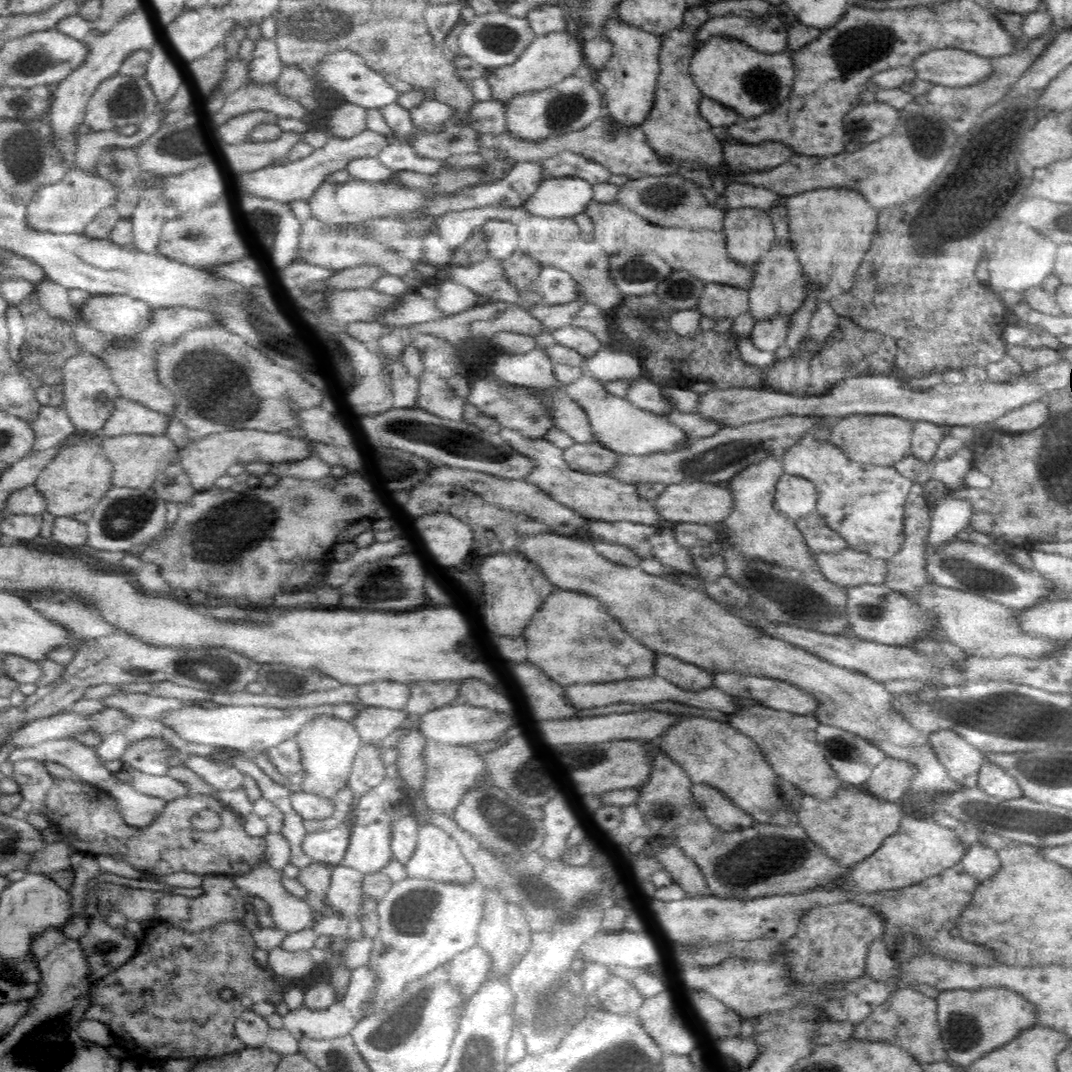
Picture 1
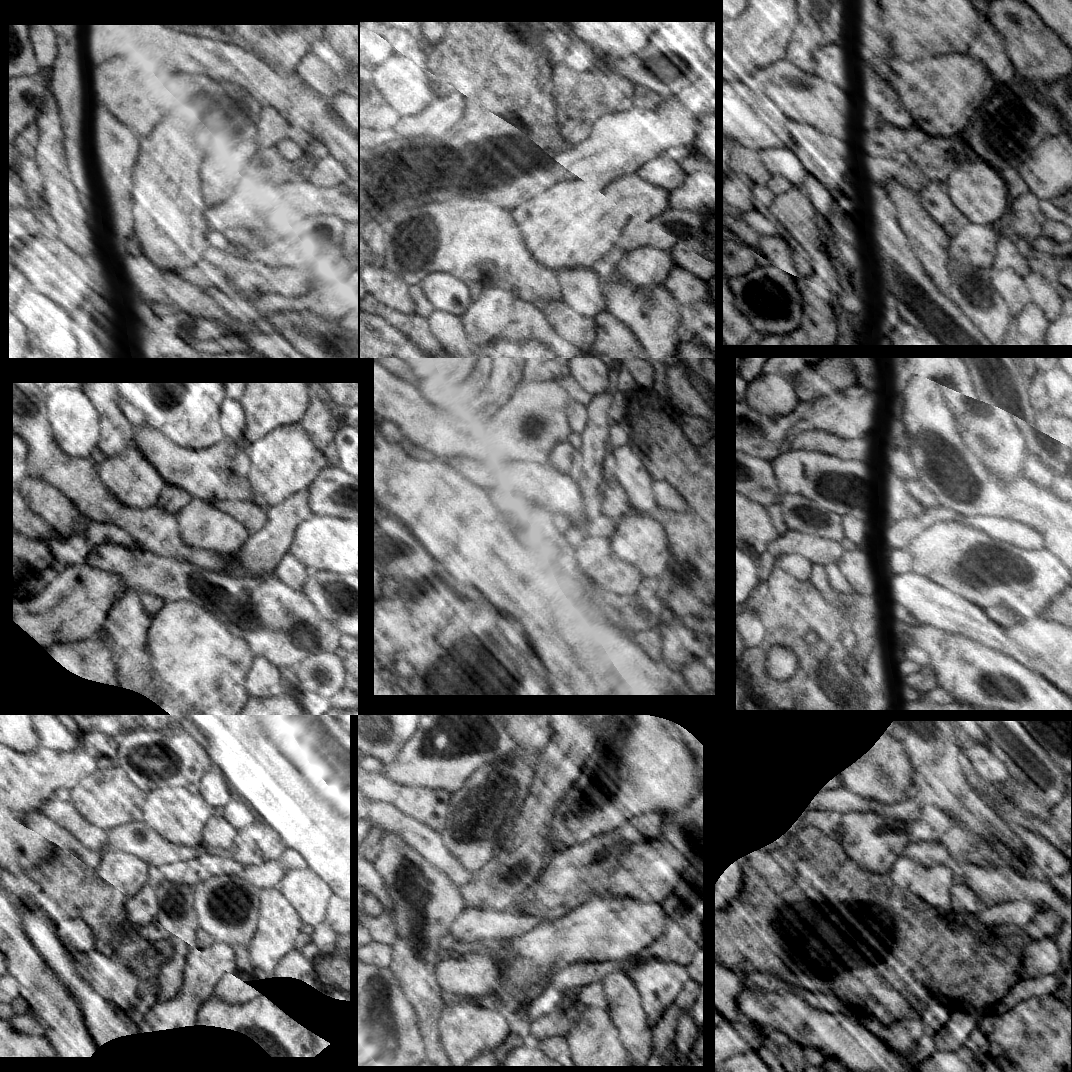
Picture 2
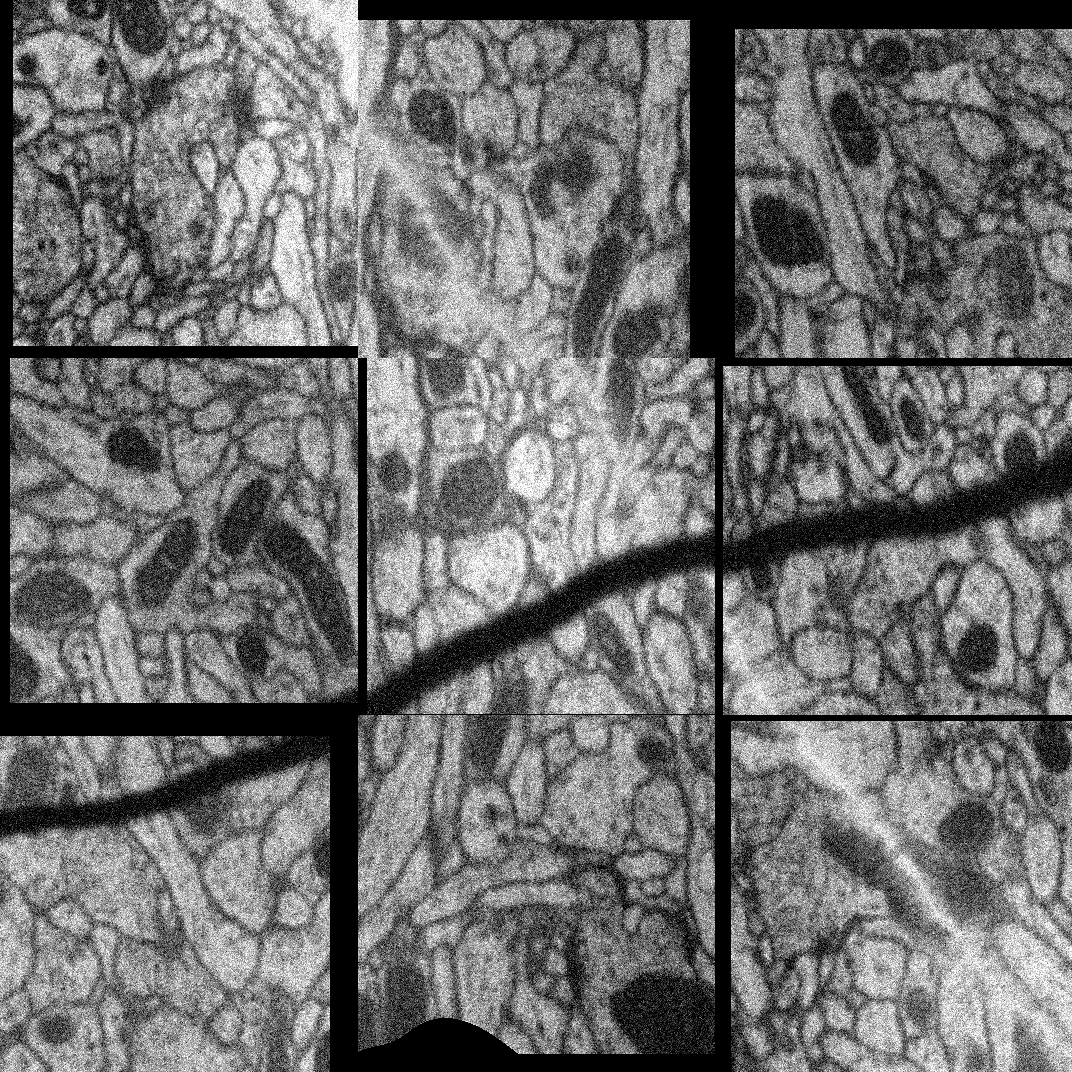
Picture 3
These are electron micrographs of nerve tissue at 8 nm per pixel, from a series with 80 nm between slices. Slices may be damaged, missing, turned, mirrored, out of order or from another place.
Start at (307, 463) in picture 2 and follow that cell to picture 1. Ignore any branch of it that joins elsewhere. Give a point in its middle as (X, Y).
(631, 75)

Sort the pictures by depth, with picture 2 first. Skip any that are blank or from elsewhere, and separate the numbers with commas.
2, 3, 1

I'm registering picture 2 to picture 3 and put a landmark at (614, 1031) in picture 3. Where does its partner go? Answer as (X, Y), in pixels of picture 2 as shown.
(862, 894)

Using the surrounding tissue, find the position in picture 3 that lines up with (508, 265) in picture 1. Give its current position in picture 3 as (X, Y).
(795, 497)

